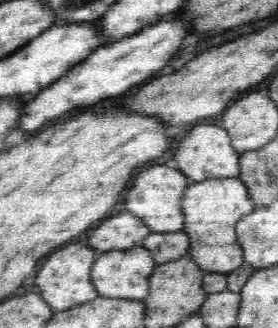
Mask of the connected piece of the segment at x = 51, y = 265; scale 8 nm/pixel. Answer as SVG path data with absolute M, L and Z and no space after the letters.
M79 244L65 246L59 252L51 254L51 258L45 262L45 266L39 270L39 274L35 278L35 284L39 286L41 296L50 309L54 312L65 311L100 296L89 278L93 258L95 258L95 252L91 248L85 248Z

